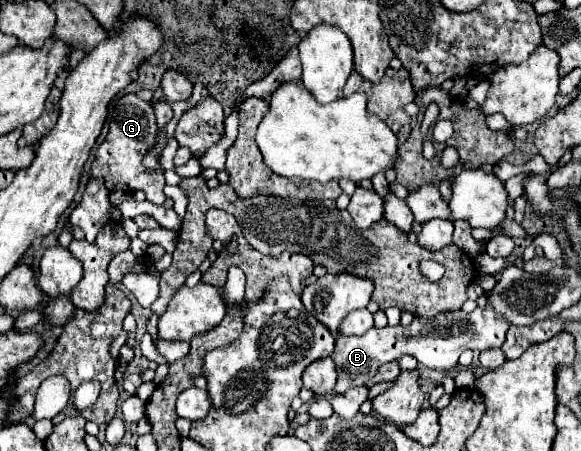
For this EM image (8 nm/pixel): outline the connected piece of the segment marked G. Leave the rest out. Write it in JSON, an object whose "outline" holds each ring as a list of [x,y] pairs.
{"outline":[[[126,94],[118,98],[110,112],[110,130],[106,140],[98,146],[96,158],[92,162],[92,176],[102,178],[108,190],[134,192],[144,190],[146,198],[154,204],[164,204],[164,174],[148,174],[142,168],[142,156],[156,144],[156,116],[154,108],[138,98],[136,94]]]}

